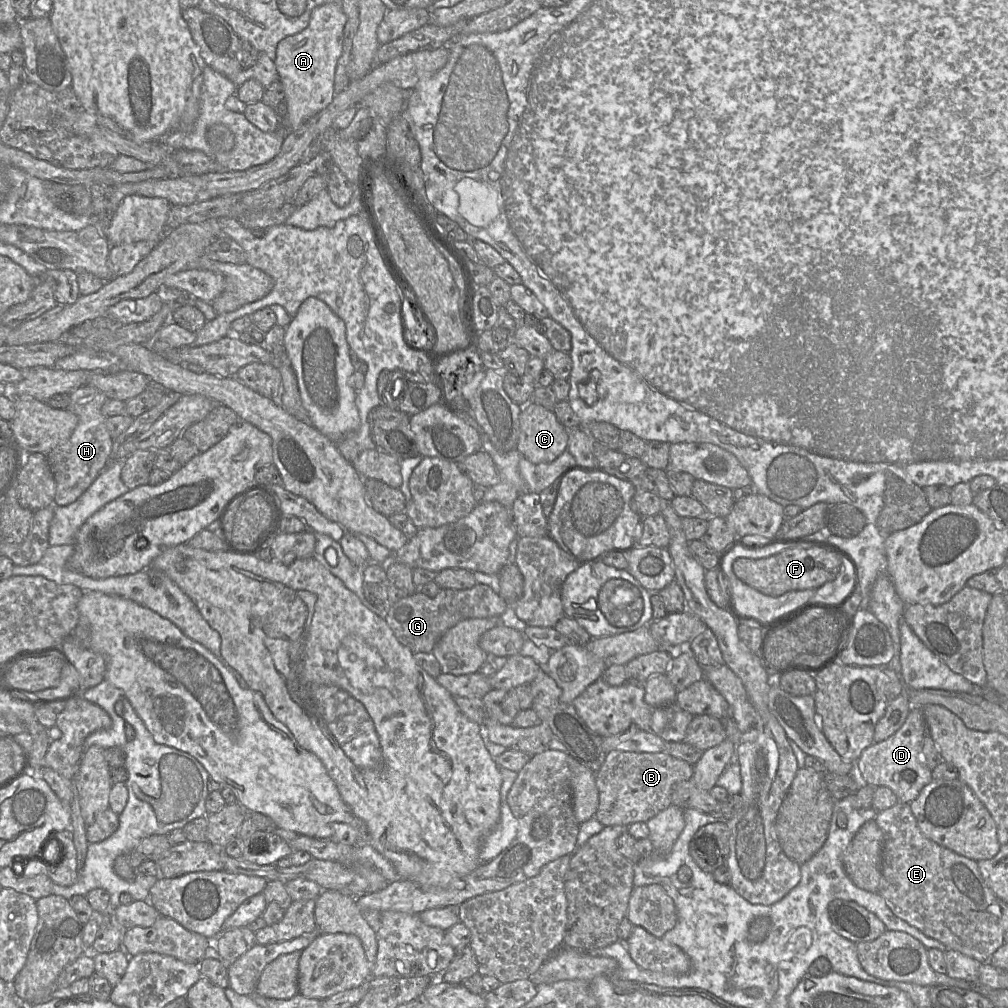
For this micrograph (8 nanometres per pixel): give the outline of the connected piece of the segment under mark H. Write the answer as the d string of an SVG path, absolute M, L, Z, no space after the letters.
M91 385L79 387L70 395L68 409L77 415L78 424L67 441L47 454L56 482L54 506L66 506L76 501L113 460L116 447L106 427L107 418L101 411L108 397Z

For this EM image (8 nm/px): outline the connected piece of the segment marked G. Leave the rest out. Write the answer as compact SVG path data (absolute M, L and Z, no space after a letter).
M476 583L470 589L440 589L434 597L415 591L391 604L384 618L396 639L412 653L430 653L443 634L470 618L500 617L508 604L491 587Z

